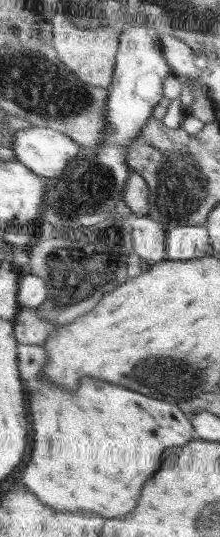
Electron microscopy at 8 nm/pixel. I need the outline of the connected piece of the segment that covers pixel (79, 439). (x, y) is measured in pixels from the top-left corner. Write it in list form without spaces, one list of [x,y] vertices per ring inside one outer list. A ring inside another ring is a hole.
[[[39,375],[35,387],[26,387],[26,405],[34,438],[31,457],[22,472],[20,484],[39,501],[59,511],[89,511],[107,519],[131,513],[141,497],[145,481],[159,469],[163,451],[198,439],[192,423],[178,404],[95,379],[80,380],[79,387],[69,393]]]

